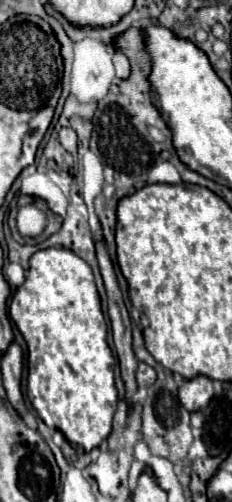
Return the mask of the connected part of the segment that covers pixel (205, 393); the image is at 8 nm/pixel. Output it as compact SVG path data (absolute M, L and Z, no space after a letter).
M196 377L196 379L190 379L190 381L184 381L184 385L180 387L180 393L178 393L178 399L180 403L190 411L190 413L196 413L196 411L202 411L204 405L208 405L208 401L214 397L214 387L212 387L212 381L208 377Z

